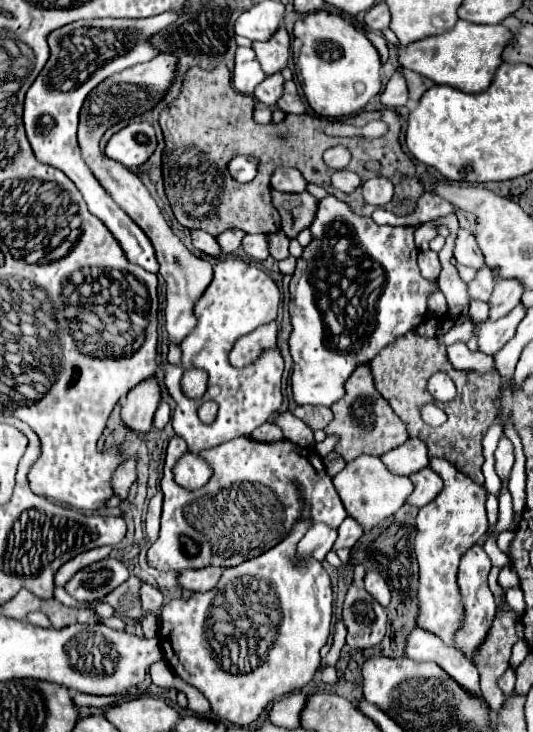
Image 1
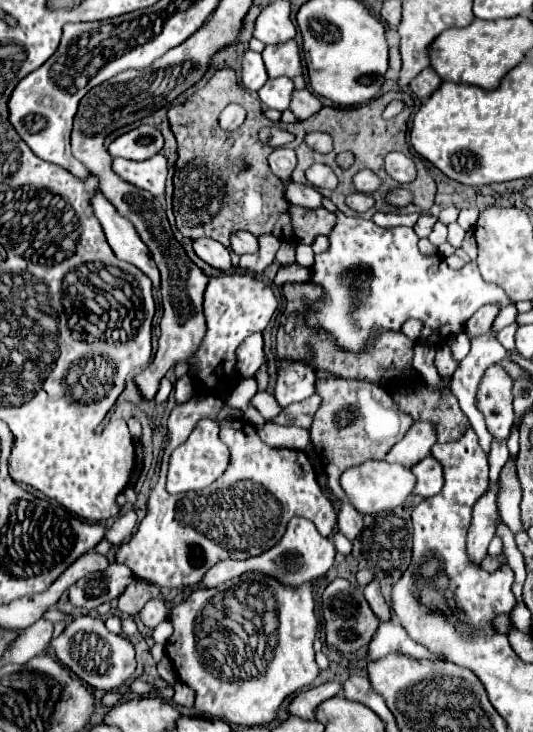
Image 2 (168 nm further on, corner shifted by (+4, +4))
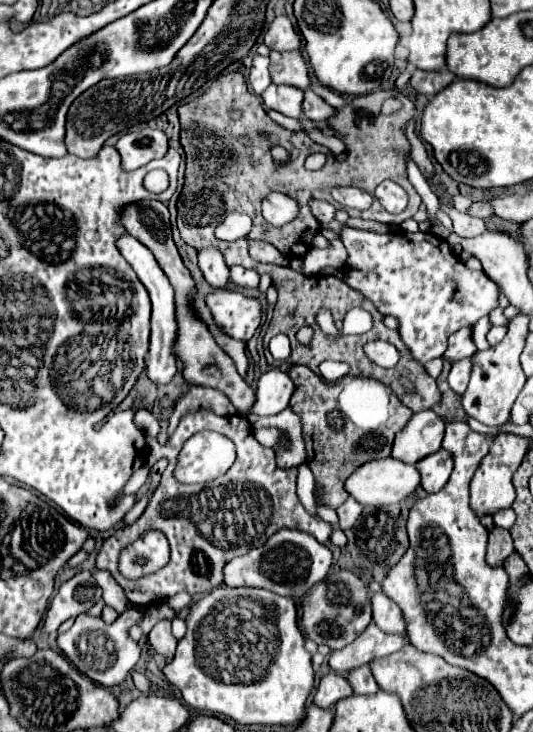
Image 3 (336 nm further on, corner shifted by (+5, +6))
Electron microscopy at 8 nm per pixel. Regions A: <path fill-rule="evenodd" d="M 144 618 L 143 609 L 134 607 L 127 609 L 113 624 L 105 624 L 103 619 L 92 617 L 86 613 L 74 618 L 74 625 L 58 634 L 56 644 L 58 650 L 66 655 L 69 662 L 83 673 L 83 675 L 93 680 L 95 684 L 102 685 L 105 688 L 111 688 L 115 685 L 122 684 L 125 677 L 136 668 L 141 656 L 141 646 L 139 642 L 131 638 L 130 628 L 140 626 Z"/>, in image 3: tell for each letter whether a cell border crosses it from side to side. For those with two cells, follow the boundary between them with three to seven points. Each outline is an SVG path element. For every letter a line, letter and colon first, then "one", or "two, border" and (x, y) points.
A: one

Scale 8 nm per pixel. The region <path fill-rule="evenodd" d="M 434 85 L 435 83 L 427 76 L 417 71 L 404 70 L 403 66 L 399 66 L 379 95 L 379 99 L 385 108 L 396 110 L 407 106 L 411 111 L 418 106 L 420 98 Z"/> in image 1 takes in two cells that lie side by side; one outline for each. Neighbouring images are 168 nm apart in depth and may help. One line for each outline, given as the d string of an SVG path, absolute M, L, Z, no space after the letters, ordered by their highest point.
M399 66L379 96L385 108L396 110L407 106L407 101L409 100L409 84L407 84L405 78L403 66Z
M404 70L407 84L409 84L409 100L407 101L407 107L409 110L413 110L418 106L420 98L429 92L429 89L434 87L435 83L428 79L417 71Z

